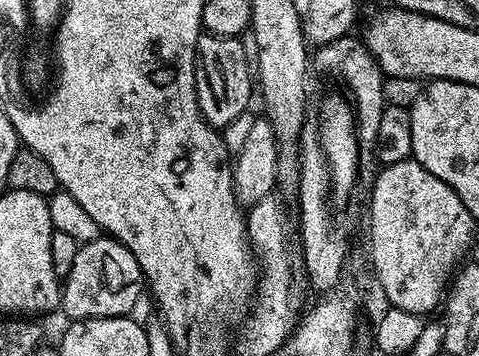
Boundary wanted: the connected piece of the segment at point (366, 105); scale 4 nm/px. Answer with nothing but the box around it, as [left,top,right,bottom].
[314,37,386,153]

